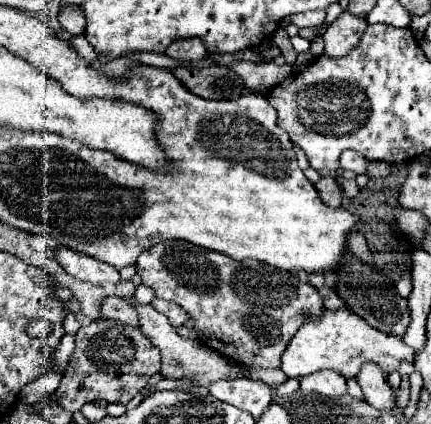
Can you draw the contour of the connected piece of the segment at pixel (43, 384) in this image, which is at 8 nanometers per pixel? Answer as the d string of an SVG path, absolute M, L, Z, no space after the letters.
M48 371L47 377L41 377L35 379L31 383L27 383L23 389L21 389L21 401L27 403L27 405L33 405L33 401L37 401L37 397L45 397L49 393L55 393L57 387L59 387L59 379L61 375L55 373L55 371Z

